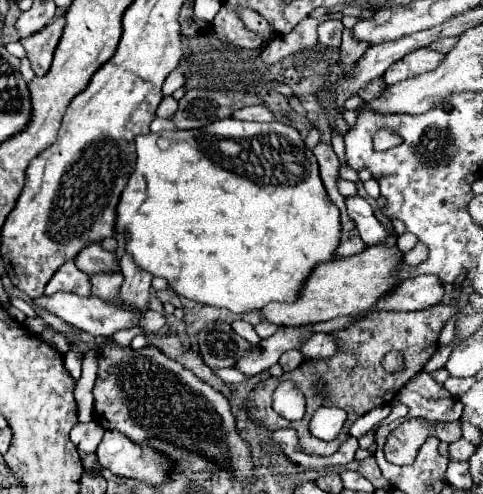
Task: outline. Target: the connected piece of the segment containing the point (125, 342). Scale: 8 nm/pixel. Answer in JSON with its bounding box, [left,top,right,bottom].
[112,327,142,347]

